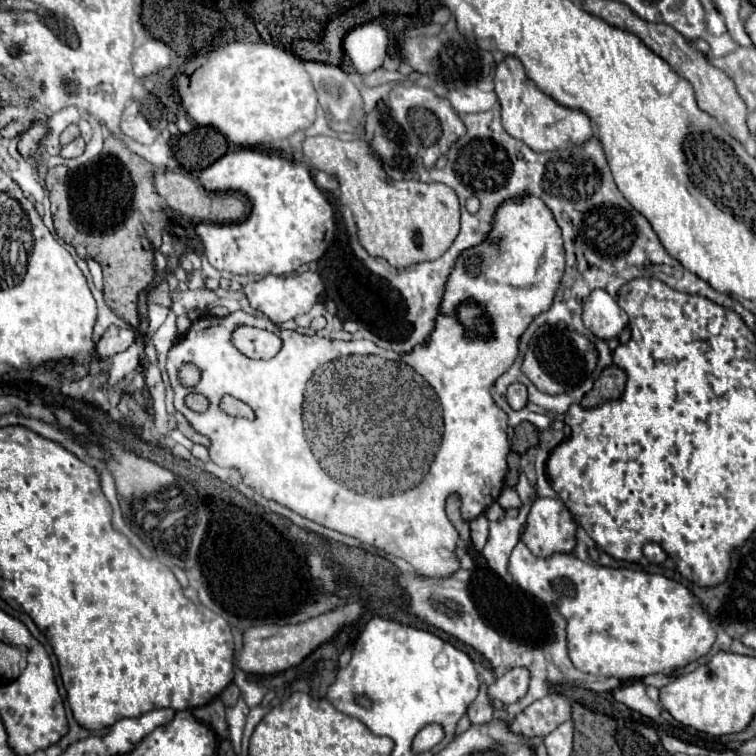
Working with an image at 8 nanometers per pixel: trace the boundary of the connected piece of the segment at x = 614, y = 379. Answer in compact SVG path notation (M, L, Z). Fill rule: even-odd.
M610 365L594 381L592 391L582 399L582 407L596 407L604 401L618 399L624 393L624 387L626 387L626 371L616 365Z

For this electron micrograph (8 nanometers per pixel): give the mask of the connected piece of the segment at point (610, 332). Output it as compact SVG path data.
M596 289L590 293L588 301L584 303L584 325L598 337L598 339L612 339L622 333L628 323L628 315L624 309L612 299L604 289Z

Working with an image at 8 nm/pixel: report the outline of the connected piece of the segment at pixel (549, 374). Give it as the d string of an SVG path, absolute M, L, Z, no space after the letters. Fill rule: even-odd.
M542 327L530 339L528 353L522 363L522 371L542 393L556 395L556 393L566 393L578 387L594 371L596 359L598 359L596 347L588 337L576 331L560 331L560 329Z

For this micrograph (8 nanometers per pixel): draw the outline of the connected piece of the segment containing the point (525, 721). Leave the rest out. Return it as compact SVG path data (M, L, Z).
M548 693L546 697L534 701L524 711L520 711L508 729L524 737L544 737L552 733L560 723L570 719L570 703L558 693Z

